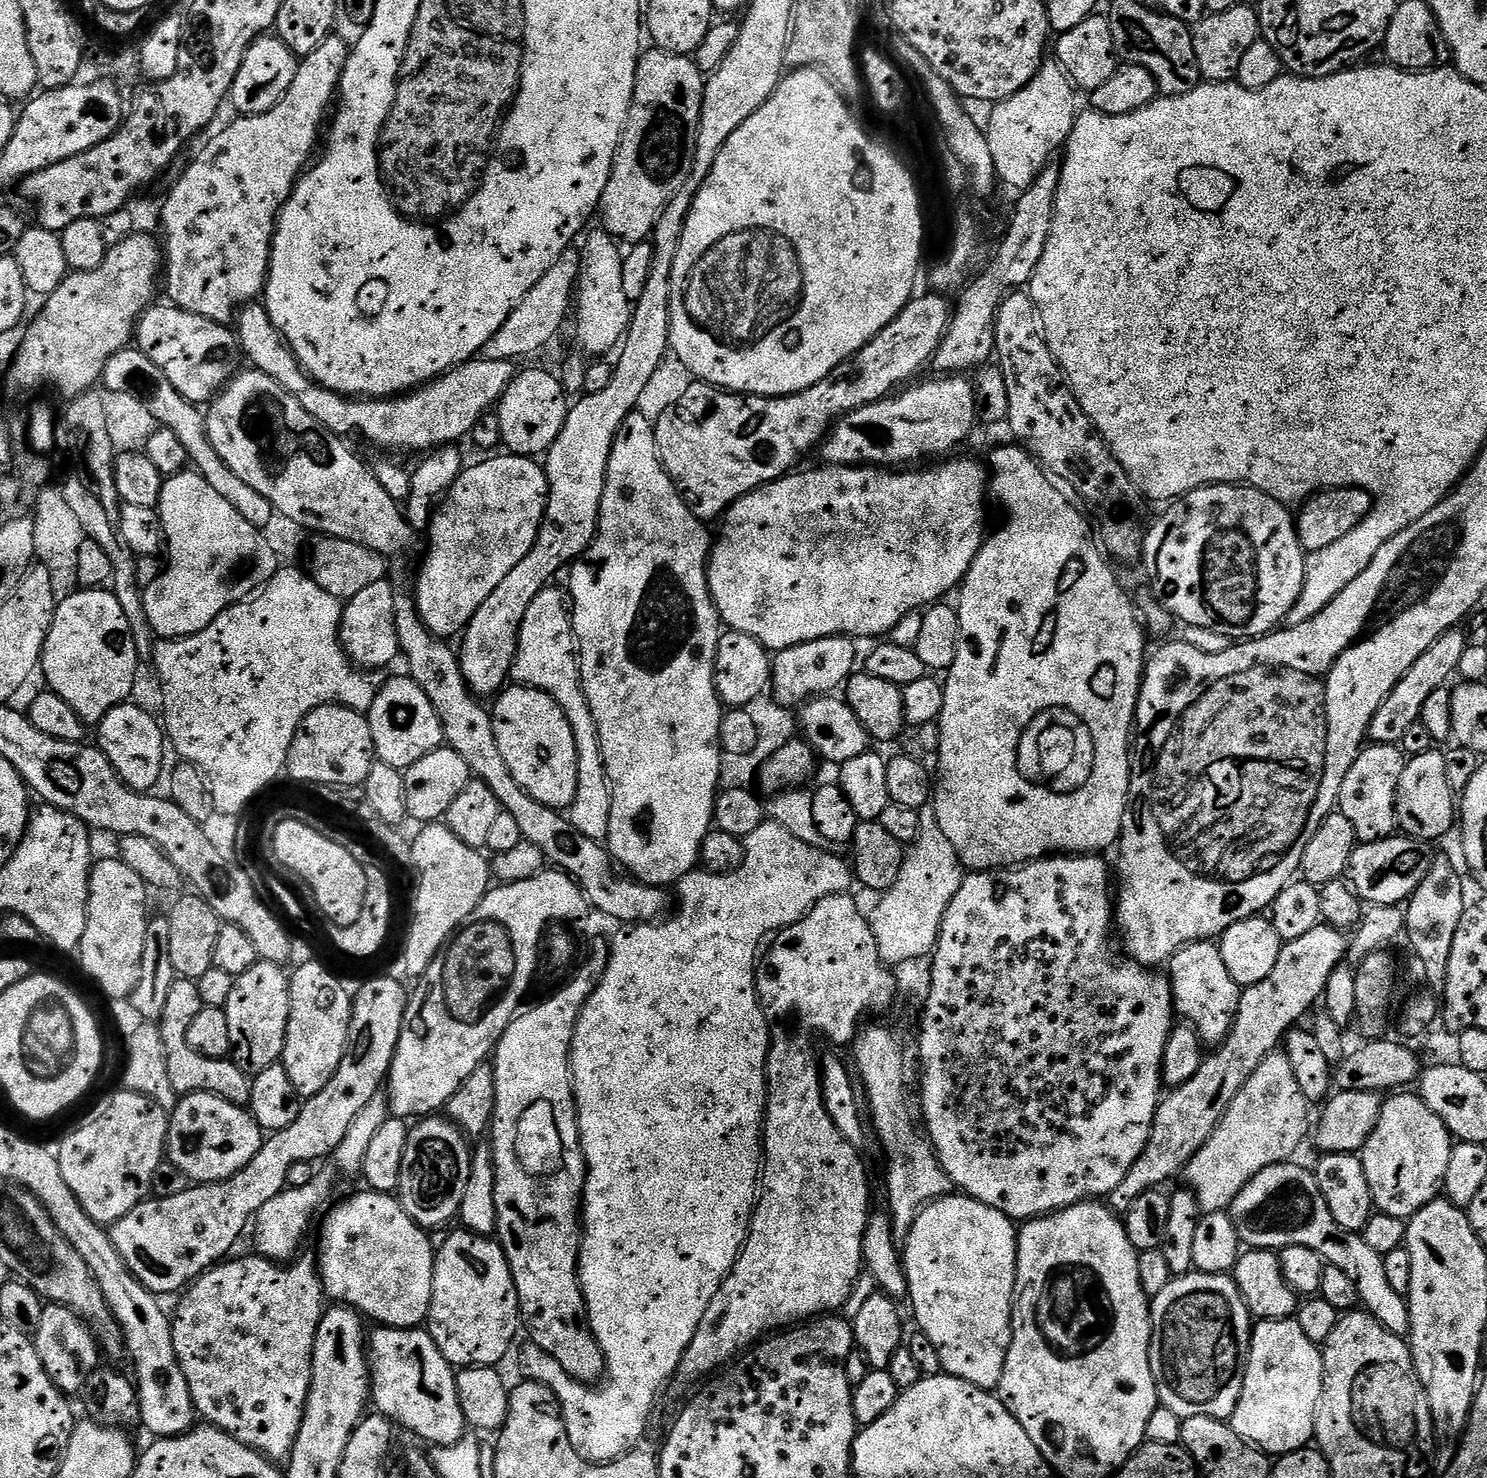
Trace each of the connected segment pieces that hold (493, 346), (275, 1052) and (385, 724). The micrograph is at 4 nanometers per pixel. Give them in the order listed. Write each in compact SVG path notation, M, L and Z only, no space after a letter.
M575 247L568 248L562 257L550 270L536 282L529 294L511 312L510 318L503 323L501 330L487 343L483 355L487 360L517 361L540 351L548 345L559 332L568 310L572 308L577 289L577 282L581 272L582 255Z
M257 959L246 974L236 977L230 1002L223 1008L230 1022L230 1059L244 1072L255 1074L277 1063L284 1055L290 1022L290 976L281 965Z
M407 675L385 679L377 691L372 708L366 713L374 738L377 760L401 770L414 766L418 758L426 758L445 743L442 722L435 713L425 690Z

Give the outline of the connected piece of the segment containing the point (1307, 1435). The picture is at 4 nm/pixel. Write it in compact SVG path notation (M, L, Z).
M1294 1318L1259 1321L1252 1329L1242 1394L1230 1421L1232 1429L1252 1447L1272 1458L1309 1447L1316 1435L1316 1407L1323 1381L1321 1345L1310 1342Z

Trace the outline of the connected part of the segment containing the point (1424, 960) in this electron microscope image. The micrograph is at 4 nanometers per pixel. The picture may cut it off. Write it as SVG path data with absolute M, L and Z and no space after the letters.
M1433 859L1422 886L1406 902L1404 922L1406 937L1418 963L1424 967L1424 976L1432 990L1443 989L1446 982L1446 970L1450 966L1450 946L1454 946L1454 934L1458 934L1458 922L1466 907L1464 884L1456 873L1456 868L1448 860Z

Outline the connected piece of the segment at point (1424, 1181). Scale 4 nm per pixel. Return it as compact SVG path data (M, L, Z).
M1404 1090L1389 1095L1381 1103L1378 1122L1359 1153L1366 1170L1366 1182L1370 1182L1373 1205L1403 1221L1441 1195L1454 1143L1442 1118L1438 1118L1419 1095L1410 1093Z

